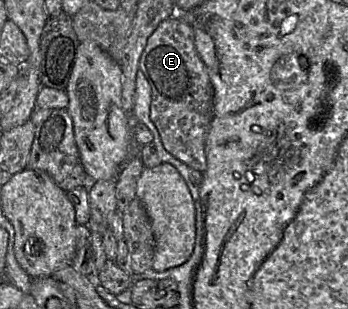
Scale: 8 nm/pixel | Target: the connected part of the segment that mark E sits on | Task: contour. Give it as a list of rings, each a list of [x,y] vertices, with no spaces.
[[[178,18],[160,22],[147,40],[140,57],[139,71],[151,86],[150,119],[160,134],[164,148],[182,163],[204,174],[207,169],[205,142],[214,115],[214,89],[207,68],[196,50],[192,25]]]

